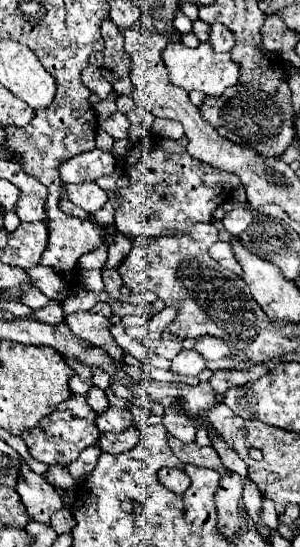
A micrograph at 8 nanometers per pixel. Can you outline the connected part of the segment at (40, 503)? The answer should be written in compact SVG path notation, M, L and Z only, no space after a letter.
M26 461L20 463L20 473L16 479L16 491L28 509L30 519L40 523L50 523L50 515L62 509L62 499L56 489L42 477L30 471Z

